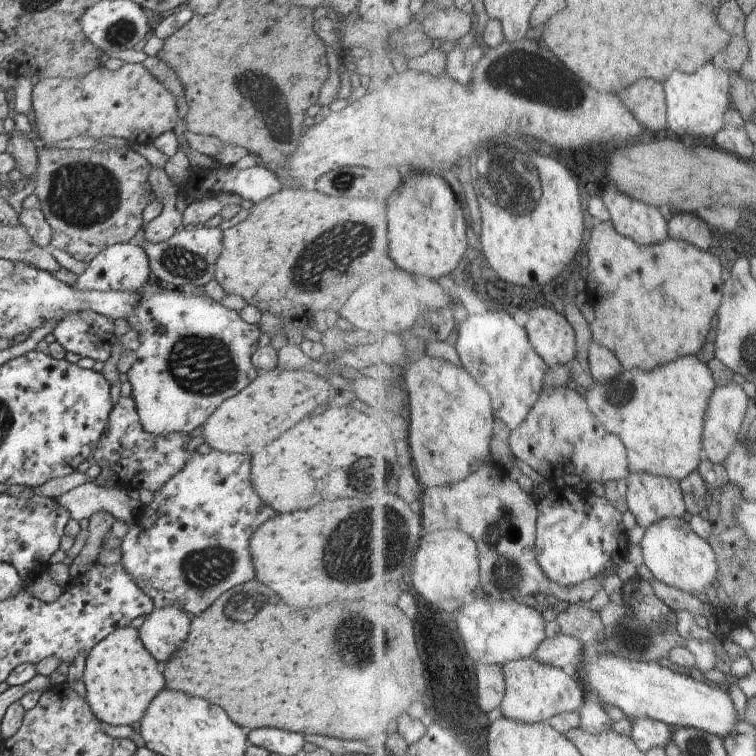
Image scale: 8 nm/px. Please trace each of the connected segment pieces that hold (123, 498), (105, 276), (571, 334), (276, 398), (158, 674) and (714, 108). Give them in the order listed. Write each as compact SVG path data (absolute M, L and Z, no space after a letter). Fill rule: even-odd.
M89 482L62 494L56 501L68 509L74 520L90 518L96 512L106 511L130 527L136 524L136 515L143 505L139 500L128 497L126 491L118 486L107 488Z
M135 241L118 243L105 248L94 260L88 263L85 272L79 275L76 290L95 291L137 291L153 281L149 258L144 249Z
M539 307L530 312L530 320L526 324L532 334L532 339L536 350L546 358L551 367L571 363L579 355L579 338L576 327L564 313L558 312L558 307L546 308Z
M276 366L269 371L259 371L258 376L246 388L224 400L203 424L202 436L215 451L253 456L330 399L339 402L343 397L336 393L336 389L329 380L322 381L321 376L312 371L281 369Z
M124 627L111 632L85 657L83 681L90 712L110 726L132 726L142 720L148 704L167 686L161 664L147 650L138 629Z
M712 62L701 68L696 74L674 72L666 82L669 100L670 130L676 130L680 136L712 135L716 136L727 127L727 119L734 110L732 72L716 66Z

